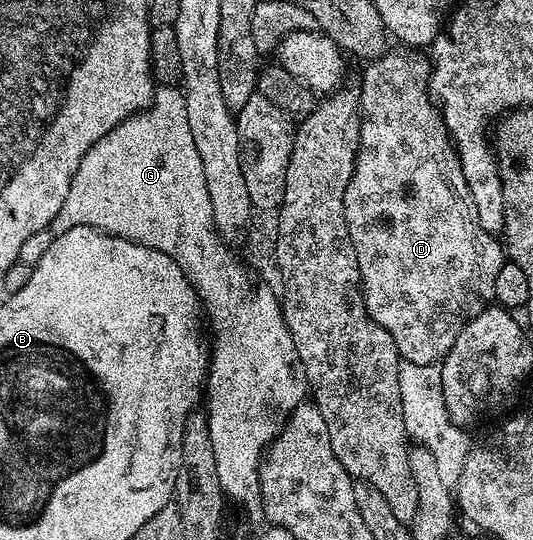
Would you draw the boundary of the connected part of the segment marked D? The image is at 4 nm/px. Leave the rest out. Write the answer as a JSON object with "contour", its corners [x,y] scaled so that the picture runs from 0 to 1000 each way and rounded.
{"contour":[[[732,87],[713,106],[692,115],[687,137],[679,143],[675,170],[679,176],[679,233],[675,235],[675,265],[672,267],[672,293],[660,317],[660,331],[645,354],[645,406],[660,443],[660,457],[668,465],[668,487],[679,519],[679,552],[687,557],[687,574],[728,620],[735,620],[735,635],[743,635],[747,657],[752,667],[773,672],[811,676],[827,670],[839,650],[856,635],[856,620],[893,583],[914,570],[927,557],[927,533],[931,531],[931,507],[938,502],[946,481],[946,454],[934,446],[902,417],[901,396],[891,374],[878,363],[869,348],[874,333],[859,283],[852,278],[852,265],[844,259],[844,246],[829,219],[829,204],[811,185],[805,169],[807,130],[811,115],[797,96],[784,87]]]}

